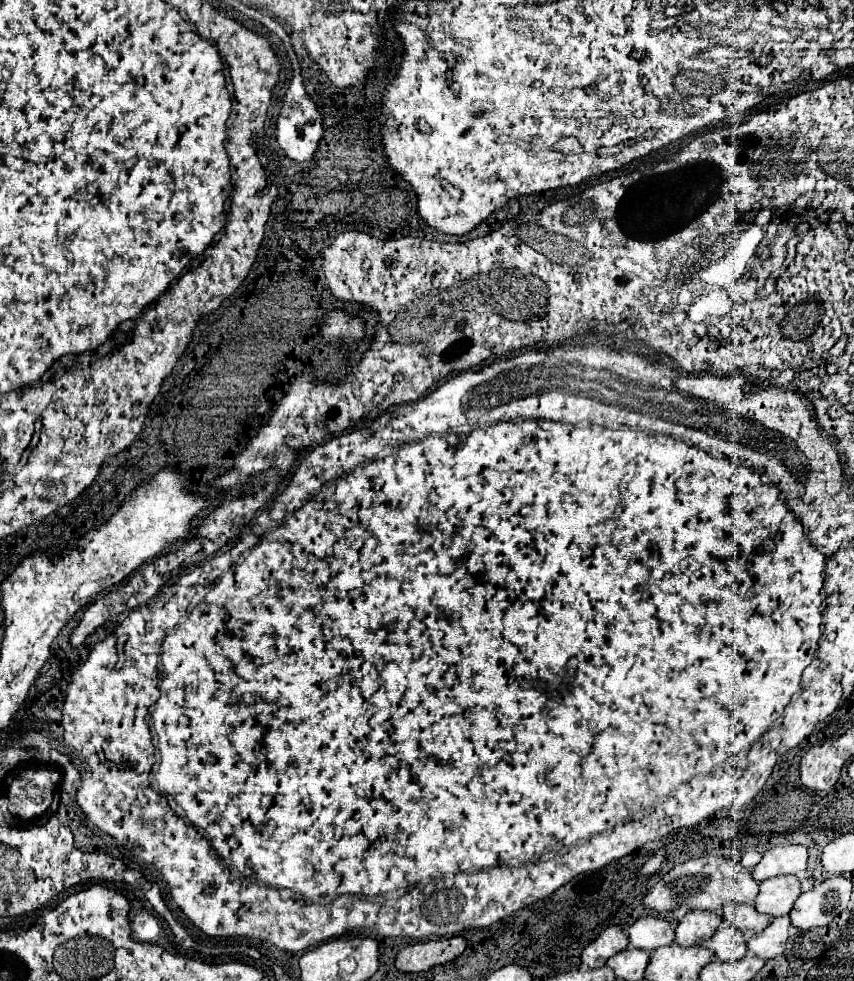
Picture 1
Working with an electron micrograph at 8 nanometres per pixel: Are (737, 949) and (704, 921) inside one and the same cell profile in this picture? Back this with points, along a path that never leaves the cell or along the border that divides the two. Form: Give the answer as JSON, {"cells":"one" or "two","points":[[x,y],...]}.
{"cells":"two","points":[[703,945],[708,940],[710,940],[710,938],[716,933],[716,930],[718,930],[718,928],[723,924],[724,920]]}

